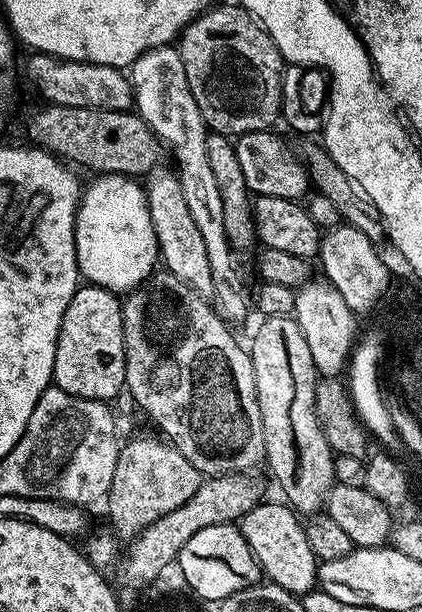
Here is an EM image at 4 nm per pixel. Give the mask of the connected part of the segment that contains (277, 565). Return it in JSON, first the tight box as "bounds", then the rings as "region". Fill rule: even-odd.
{"bounds":[239,501,318,596],"region":[[[261,501],[239,519],[240,531],[263,577],[271,585],[280,586],[297,596],[311,594],[318,586],[318,559],[310,548],[310,540],[304,531],[305,523],[298,517],[297,511],[283,501],[280,502]]]}

